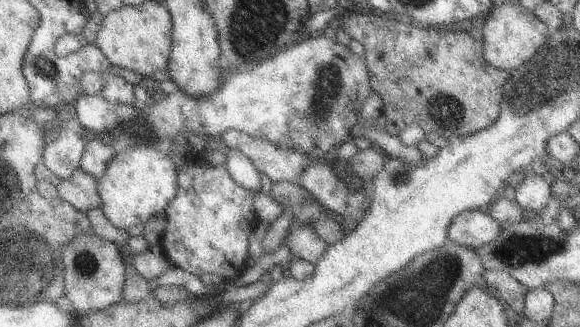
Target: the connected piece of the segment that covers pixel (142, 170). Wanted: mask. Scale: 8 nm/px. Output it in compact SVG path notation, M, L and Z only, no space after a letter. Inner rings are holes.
M137 144L116 154L98 180L98 193L101 197L101 210L113 226L131 228L144 224L157 212L166 210L167 205L177 194L178 172L173 160L153 146Z

